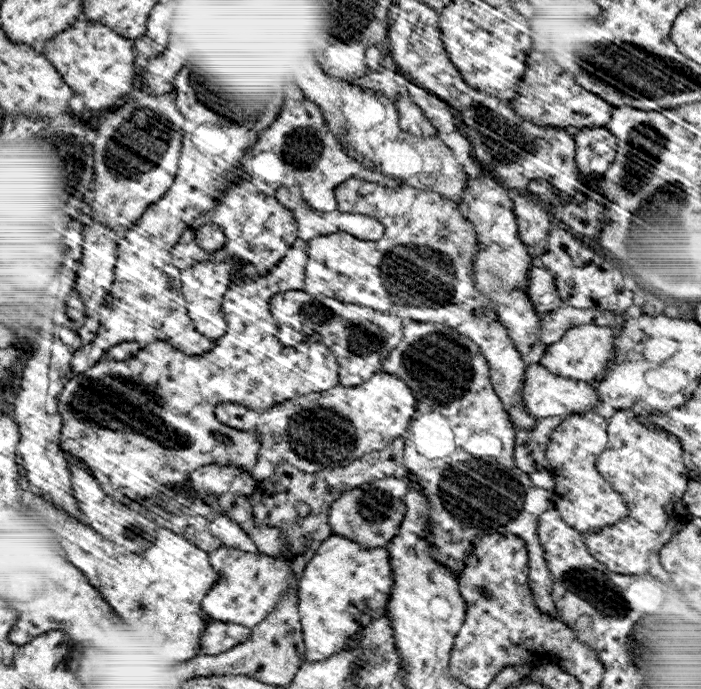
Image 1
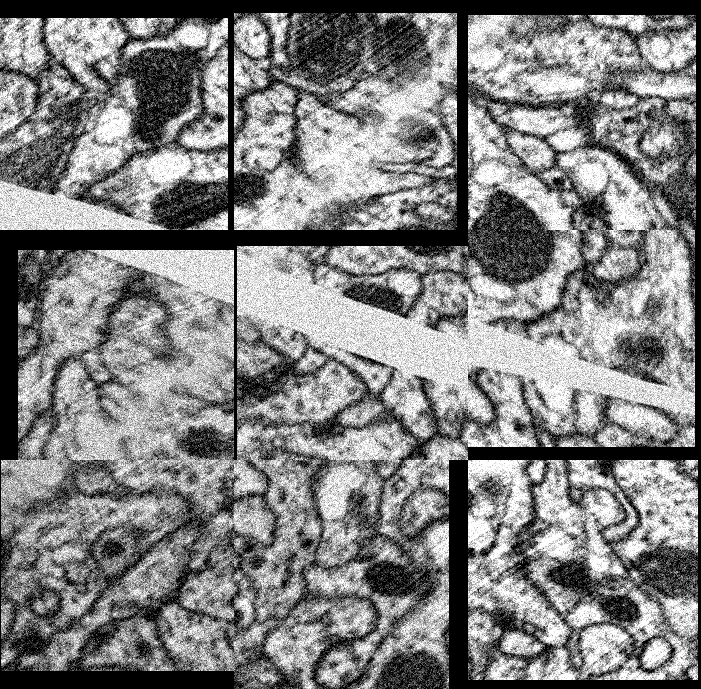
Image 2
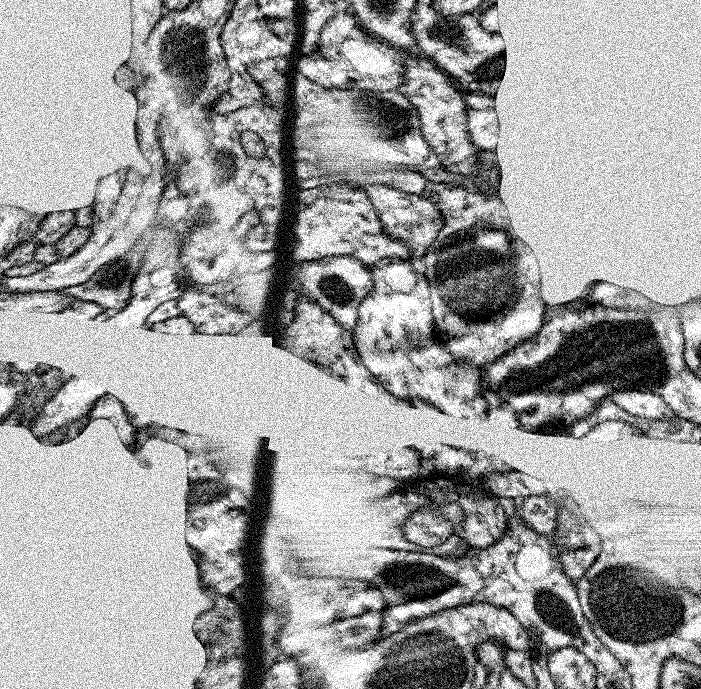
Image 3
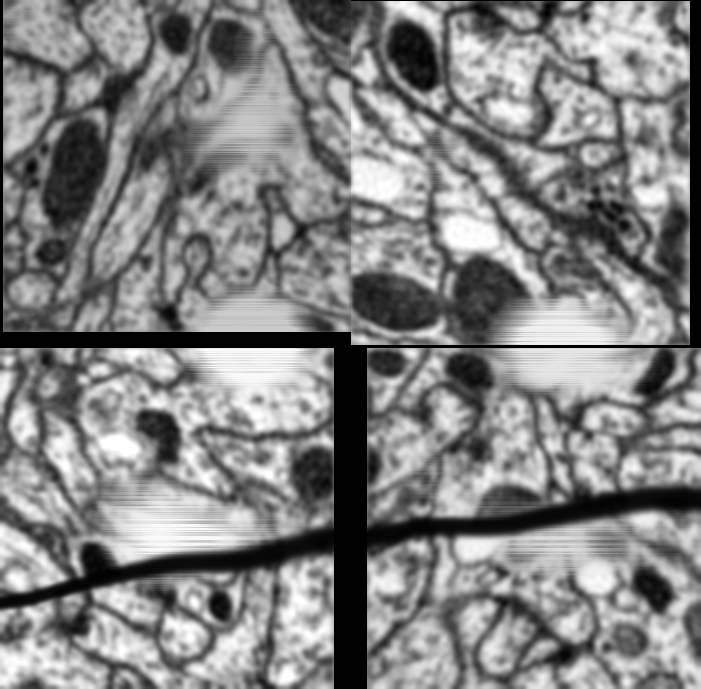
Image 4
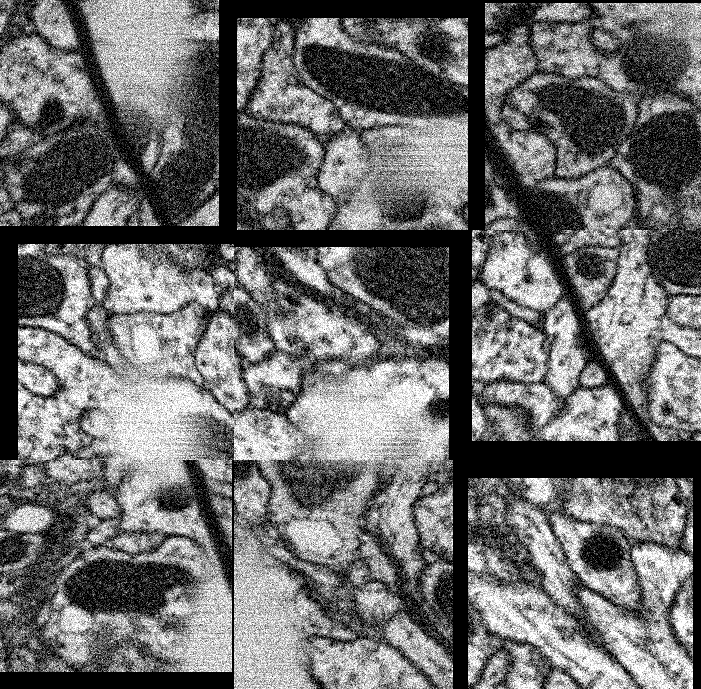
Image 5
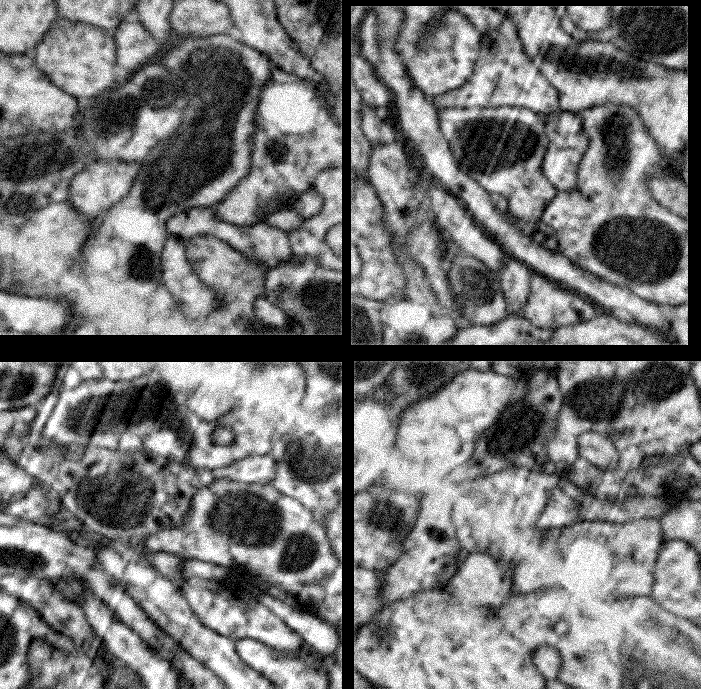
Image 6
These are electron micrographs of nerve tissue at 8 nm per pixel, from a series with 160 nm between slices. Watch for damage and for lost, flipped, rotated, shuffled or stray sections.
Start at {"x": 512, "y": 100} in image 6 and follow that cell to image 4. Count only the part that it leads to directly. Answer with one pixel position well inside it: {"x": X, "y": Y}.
{"x": 576, "y": 113}

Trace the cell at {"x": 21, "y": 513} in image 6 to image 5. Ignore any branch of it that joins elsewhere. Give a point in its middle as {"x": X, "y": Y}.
{"x": 169, "y": 600}

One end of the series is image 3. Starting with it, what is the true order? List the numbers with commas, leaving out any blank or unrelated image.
3, 2, 4, 1, 5, 6

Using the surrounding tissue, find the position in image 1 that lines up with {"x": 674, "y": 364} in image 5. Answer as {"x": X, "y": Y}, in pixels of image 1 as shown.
{"x": 463, "y": 616}

